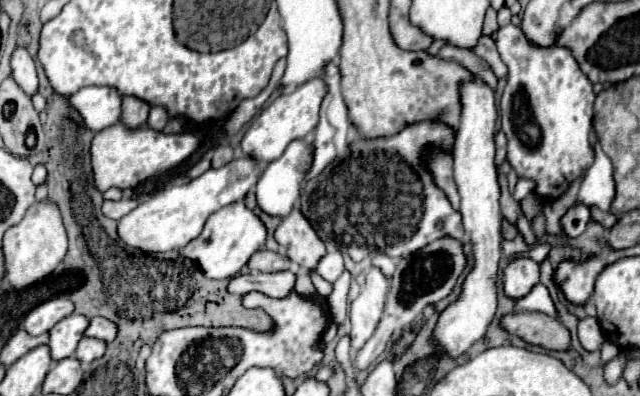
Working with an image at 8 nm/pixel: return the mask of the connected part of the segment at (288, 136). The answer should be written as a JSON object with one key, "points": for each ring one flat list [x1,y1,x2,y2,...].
{"points":[[313,78,299,88,279,94,265,110,261,110,253,118,249,130,245,132,245,136,239,142,241,152,255,162,267,164,267,162,277,160,293,140,305,140,315,130,315,126,319,122,319,104,321,104,325,92,327,92,325,80]]}

